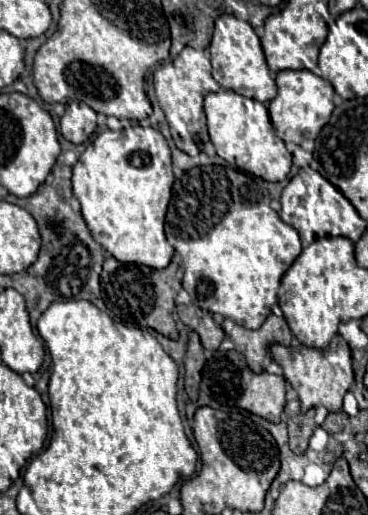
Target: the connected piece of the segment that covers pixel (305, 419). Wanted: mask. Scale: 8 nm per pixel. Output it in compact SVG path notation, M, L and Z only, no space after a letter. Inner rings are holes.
M292 400L284 408L286 422L288 422L288 434L290 434L290 450L294 454L302 454L308 448L308 440L316 428L314 422L314 410L308 410L306 414L300 414L300 402Z

